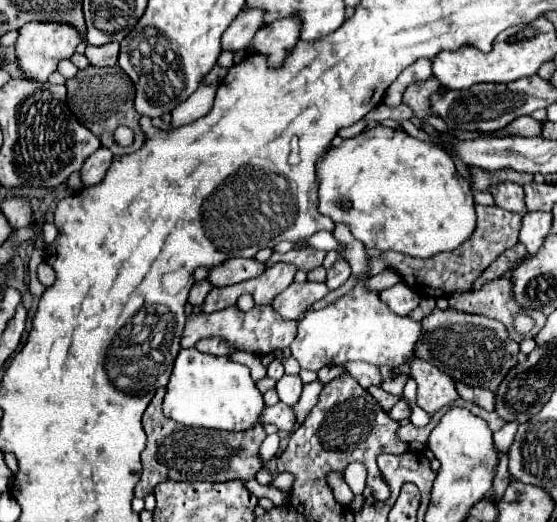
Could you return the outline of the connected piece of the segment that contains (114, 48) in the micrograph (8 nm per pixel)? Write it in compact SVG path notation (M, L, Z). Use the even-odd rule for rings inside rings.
M111 42L105 46L87 46L85 56L93 66L115 66L119 56L119 44Z

